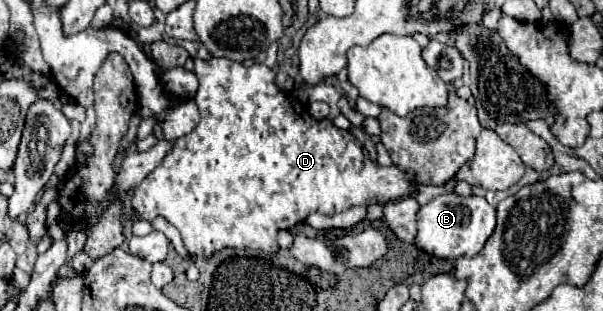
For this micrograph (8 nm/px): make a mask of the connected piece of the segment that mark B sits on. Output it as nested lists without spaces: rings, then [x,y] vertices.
[[[442,193],[438,197],[434,197],[432,201],[428,201],[426,205],[420,207],[418,215],[416,215],[416,239],[414,245],[438,259],[458,259],[458,257],[474,257],[486,243],[486,239],[492,235],[494,227],[496,227],[496,209],[484,199],[484,197],[462,197],[456,193]]]

